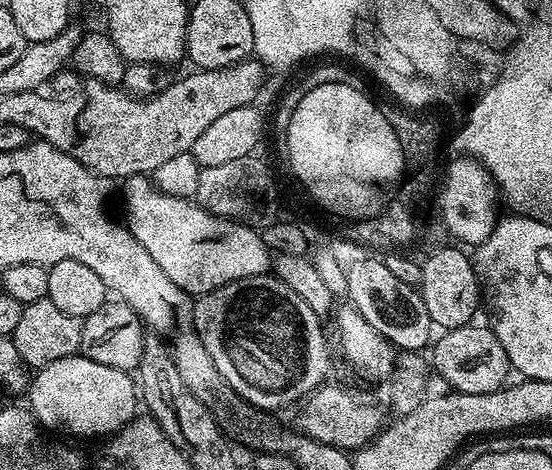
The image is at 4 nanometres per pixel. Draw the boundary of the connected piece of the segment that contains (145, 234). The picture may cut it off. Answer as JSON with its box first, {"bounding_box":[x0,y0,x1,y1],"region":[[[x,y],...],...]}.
{"bounding_box":[123,176,273,298],"region":[[[130,176],[123,181],[124,204],[128,207],[126,227],[138,238],[142,246],[146,246],[146,254],[158,262],[158,266],[166,273],[166,278],[174,282],[189,297],[199,298],[208,292],[218,290],[235,280],[263,276],[273,267],[273,253],[263,244],[259,231],[255,227],[239,220],[228,220],[224,216],[215,216],[207,212],[195,199],[183,200],[174,198],[165,192],[159,192],[148,176]]]}

